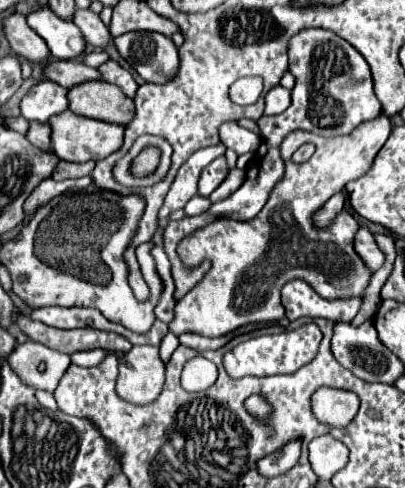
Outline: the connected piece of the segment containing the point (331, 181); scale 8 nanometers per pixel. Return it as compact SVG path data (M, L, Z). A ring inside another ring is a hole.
M381 113L375 119L361 123L347 137L325 139L313 133L293 131L284 139L280 153L287 165L285 177L273 189L269 203L257 217L251 221L217 219L179 243L179 255L187 267L195 267L203 259L209 259L213 265L177 303L175 319L169 323L169 329L175 335L191 331L205 337L219 337L241 325L279 321L285 316L281 289L293 279L303 279L323 299L361 297L373 271L359 259L353 247L359 223L343 210L329 229L315 229L313 213L351 179L357 179L371 169L371 163L389 133L389 117ZM306 143L317 147L313 157L305 163L293 163L293 153Z

